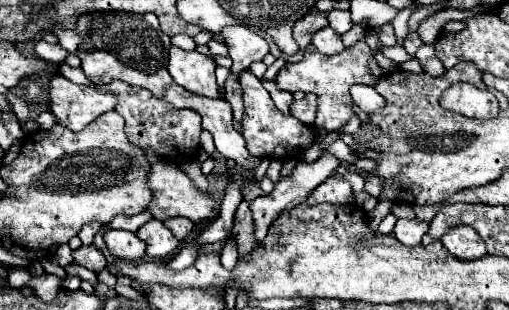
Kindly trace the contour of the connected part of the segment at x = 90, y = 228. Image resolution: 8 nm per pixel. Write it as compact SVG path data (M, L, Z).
M87 223L81 231L79 231L79 239L83 241L83 245L91 245L95 233L101 229L101 223Z

